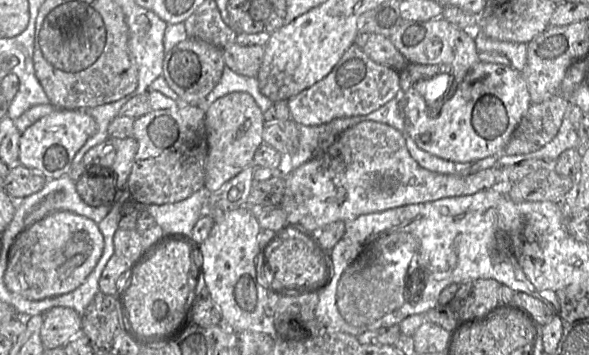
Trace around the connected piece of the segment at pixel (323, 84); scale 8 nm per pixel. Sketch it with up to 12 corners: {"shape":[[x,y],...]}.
{"shape":[[353,43],[287,100],[319,126],[367,115],[401,93],[399,72]]}

